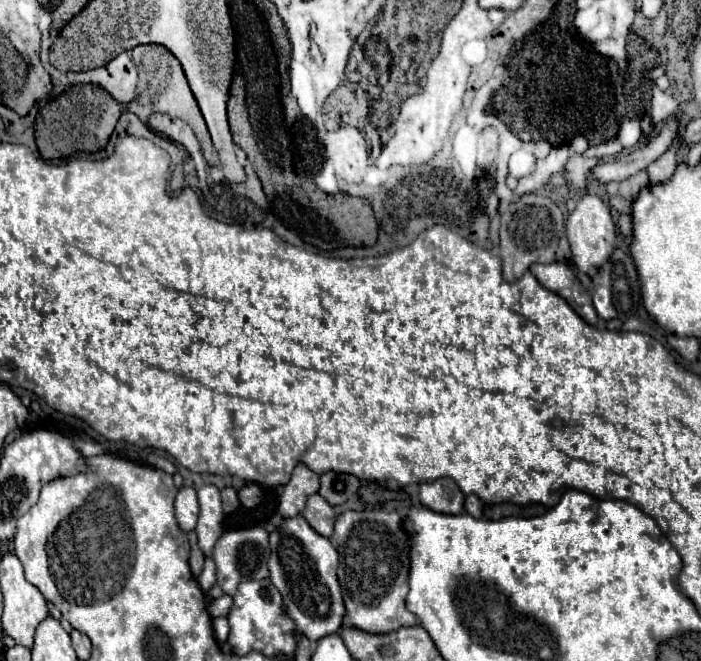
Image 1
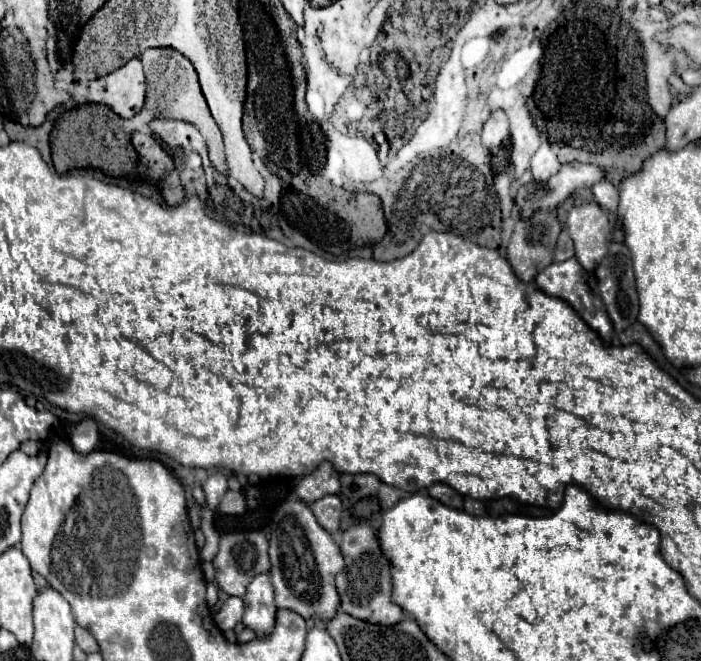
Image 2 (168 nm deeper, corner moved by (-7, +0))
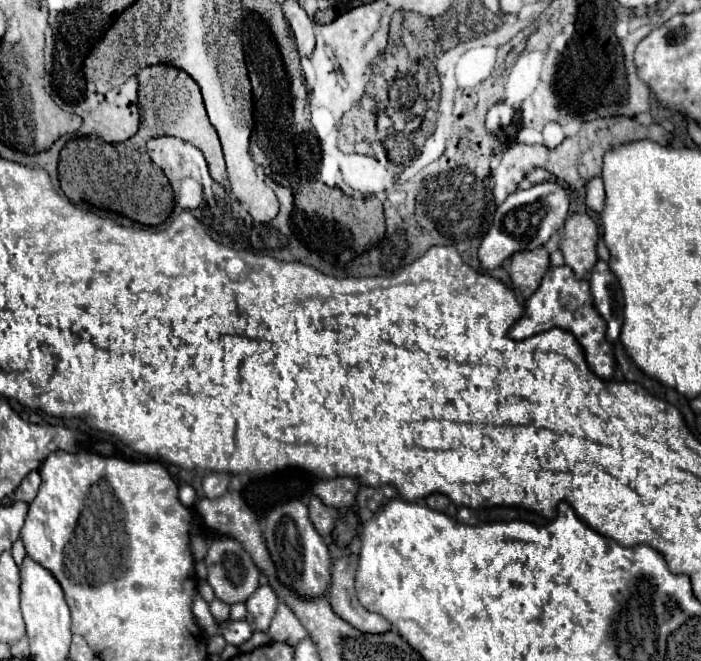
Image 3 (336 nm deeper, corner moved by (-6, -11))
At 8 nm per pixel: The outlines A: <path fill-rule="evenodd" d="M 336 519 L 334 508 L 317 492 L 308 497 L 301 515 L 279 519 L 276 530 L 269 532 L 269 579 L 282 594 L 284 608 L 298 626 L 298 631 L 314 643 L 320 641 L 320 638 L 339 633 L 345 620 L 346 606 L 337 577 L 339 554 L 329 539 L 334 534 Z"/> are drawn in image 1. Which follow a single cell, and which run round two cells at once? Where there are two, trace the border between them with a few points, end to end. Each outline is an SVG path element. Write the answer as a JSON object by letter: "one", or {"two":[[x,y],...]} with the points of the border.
{"A":{"two":[[301,514],[319,534],[328,538]]}}

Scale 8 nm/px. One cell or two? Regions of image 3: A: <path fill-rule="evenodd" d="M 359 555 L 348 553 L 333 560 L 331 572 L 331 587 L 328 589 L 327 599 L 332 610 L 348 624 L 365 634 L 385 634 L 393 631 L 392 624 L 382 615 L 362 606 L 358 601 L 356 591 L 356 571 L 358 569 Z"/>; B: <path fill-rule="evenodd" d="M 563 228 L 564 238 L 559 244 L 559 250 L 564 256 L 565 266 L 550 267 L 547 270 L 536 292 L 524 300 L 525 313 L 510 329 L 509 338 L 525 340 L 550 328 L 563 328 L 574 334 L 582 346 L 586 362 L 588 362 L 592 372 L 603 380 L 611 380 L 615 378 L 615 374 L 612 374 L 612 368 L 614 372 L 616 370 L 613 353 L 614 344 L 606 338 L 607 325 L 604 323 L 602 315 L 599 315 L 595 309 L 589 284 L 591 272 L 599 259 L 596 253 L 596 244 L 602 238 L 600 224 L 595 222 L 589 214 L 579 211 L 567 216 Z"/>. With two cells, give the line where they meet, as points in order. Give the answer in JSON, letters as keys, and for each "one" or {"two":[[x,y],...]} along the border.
{"A":"one","B":{"two":[[565,265],[580,279],[588,281]]}}

